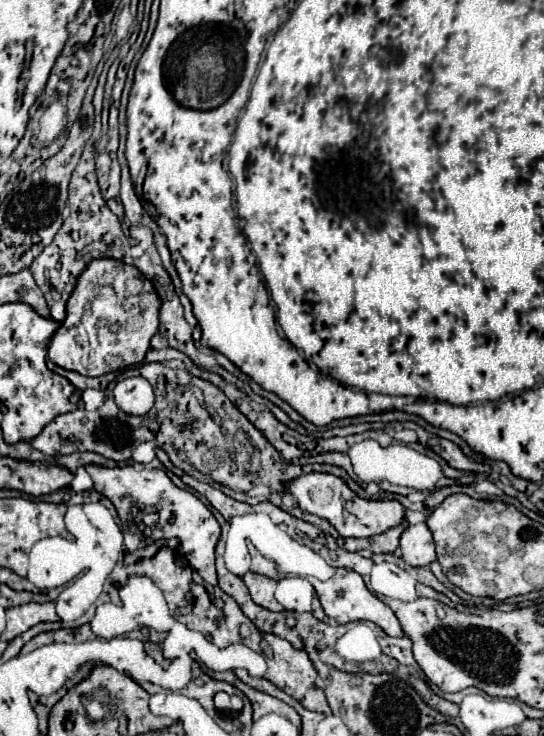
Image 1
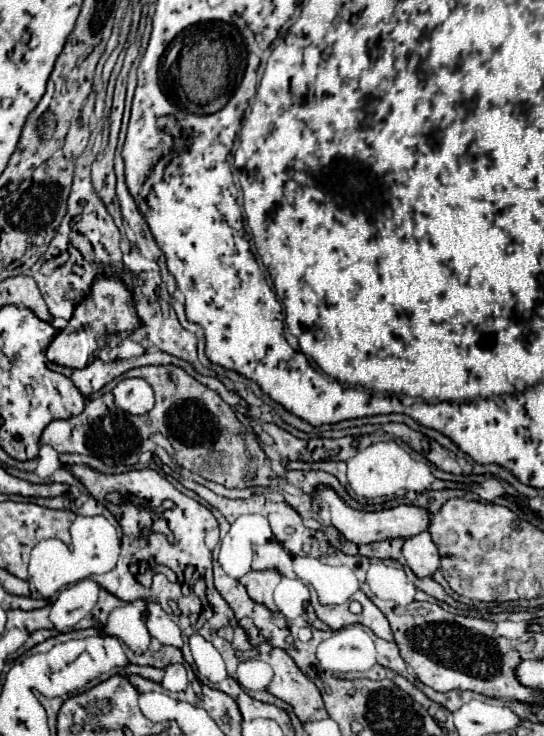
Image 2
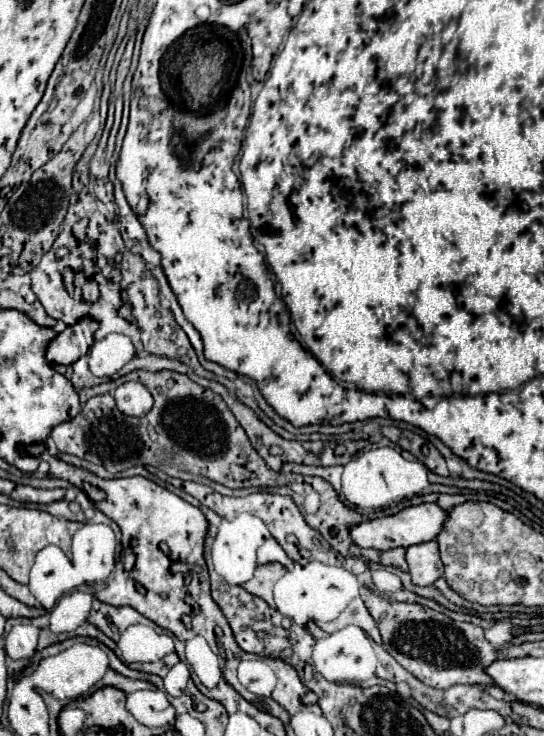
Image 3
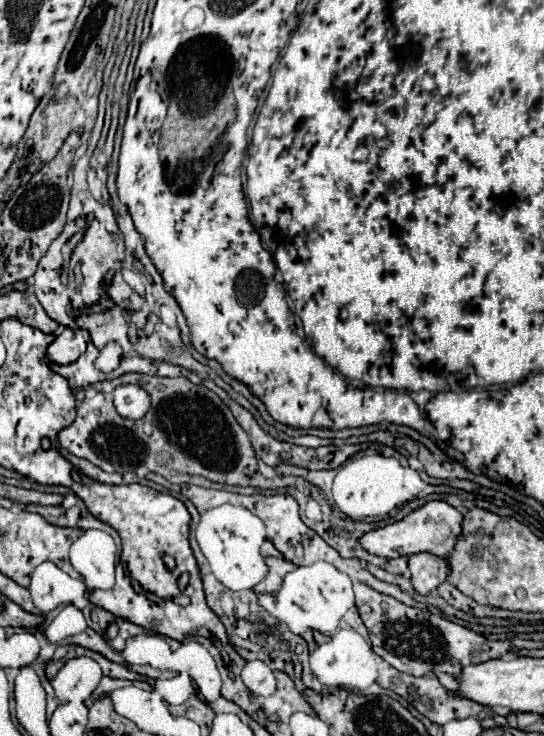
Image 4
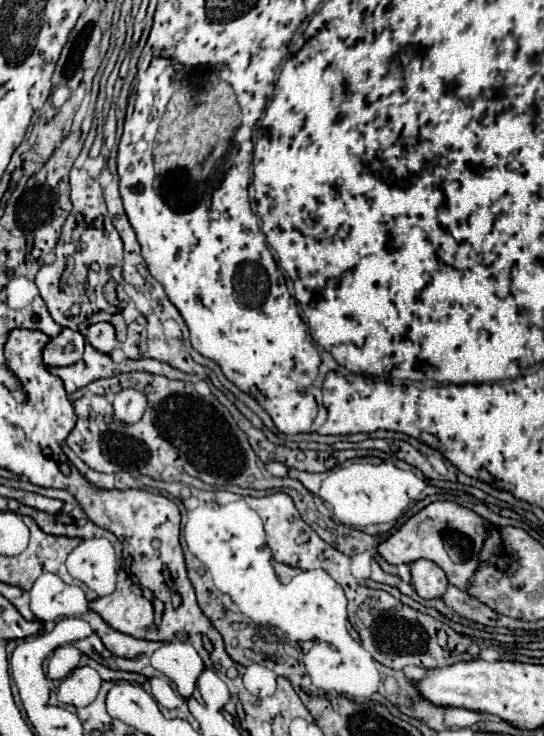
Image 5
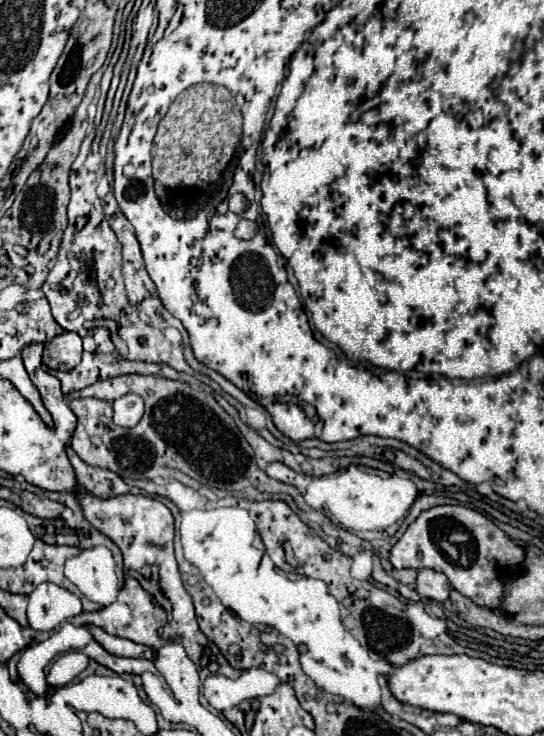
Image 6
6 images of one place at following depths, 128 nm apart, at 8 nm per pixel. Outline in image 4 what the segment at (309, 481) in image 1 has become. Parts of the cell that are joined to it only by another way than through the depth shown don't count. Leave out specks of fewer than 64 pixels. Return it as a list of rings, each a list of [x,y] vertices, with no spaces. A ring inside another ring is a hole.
[[[444,500],[428,502],[422,508],[414,510],[406,518],[402,518],[396,524],[388,524],[384,528],[372,530],[360,538],[360,544],[376,556],[382,558],[398,558],[398,556],[412,556],[418,552],[430,552],[434,556],[440,556],[448,564],[448,556],[456,546],[456,540],[462,534],[462,512],[458,512],[454,506],[450,506]]]

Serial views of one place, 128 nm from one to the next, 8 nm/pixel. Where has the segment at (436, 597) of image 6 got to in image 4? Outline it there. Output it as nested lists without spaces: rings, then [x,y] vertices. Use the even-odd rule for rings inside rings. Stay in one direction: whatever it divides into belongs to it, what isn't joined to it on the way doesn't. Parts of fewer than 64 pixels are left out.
[[[428,552],[410,556],[408,566],[412,572],[412,586],[422,596],[432,594],[448,578],[446,562],[434,554],[428,554]]]

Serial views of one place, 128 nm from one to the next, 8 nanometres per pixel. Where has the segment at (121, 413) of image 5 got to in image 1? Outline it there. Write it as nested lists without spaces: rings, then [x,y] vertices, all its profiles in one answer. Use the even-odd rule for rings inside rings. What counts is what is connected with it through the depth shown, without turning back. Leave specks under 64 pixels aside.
[[[126,378],[116,384],[114,400],[126,414],[144,416],[154,406],[154,390],[144,378]]]

